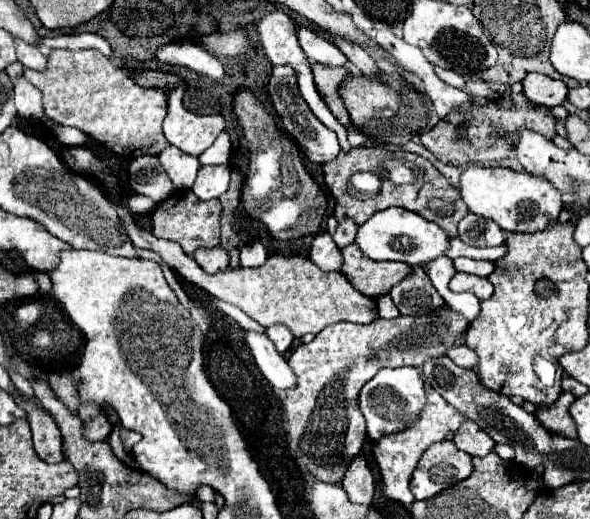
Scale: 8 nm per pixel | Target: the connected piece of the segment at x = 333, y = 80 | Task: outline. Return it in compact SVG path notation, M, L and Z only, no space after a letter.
M315 63L315 65L311 65L311 71L313 71L315 87L317 87L321 99L327 103L327 107L337 117L337 121L341 121L345 127L349 127L351 125L349 113L347 113L347 109L345 109L345 105L343 105L343 101L341 101L341 97L337 93L341 81L349 75L349 69Z

